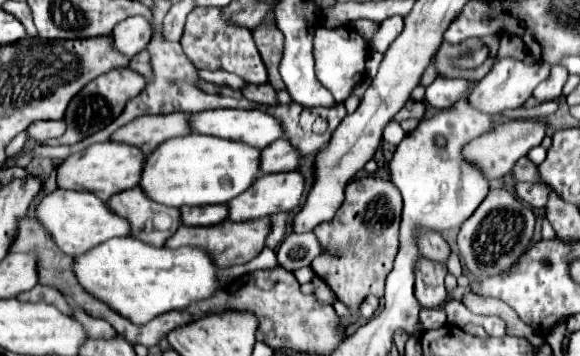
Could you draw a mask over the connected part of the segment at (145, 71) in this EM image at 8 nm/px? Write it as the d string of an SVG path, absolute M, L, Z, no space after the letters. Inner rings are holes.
M139 52L137 56L133 56L129 66L133 70L137 70L139 74L143 74L145 78L151 78L151 66L149 66L149 54L147 52Z

